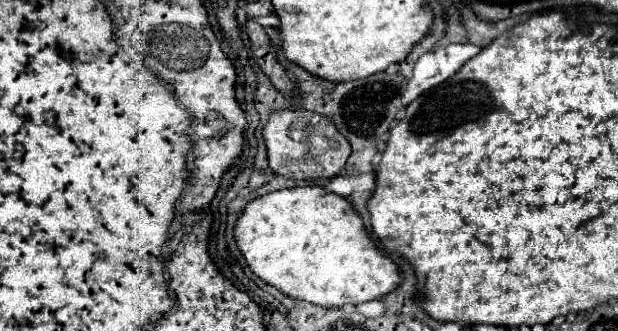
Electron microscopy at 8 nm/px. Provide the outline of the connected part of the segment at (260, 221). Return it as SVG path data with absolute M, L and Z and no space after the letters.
M324 187L280 189L250 201L236 223L234 235L250 269L260 279L294 299L302 299L326 309L380 299L402 283L398 265L370 239L354 205L346 197L328 193Z

